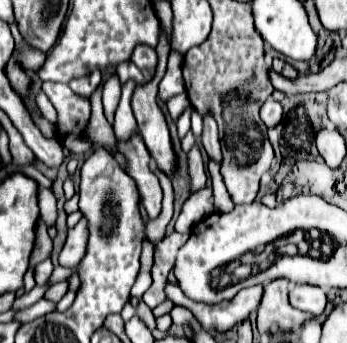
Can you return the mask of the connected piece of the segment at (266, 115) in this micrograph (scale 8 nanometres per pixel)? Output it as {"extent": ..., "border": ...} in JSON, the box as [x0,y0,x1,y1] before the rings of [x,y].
{"extent":[261,98,283,128],"border":[[[269,98],[269,100],[263,104],[263,108],[261,108],[261,118],[263,118],[263,122],[267,124],[267,128],[277,126],[277,124],[283,120],[283,106],[281,106],[277,100]]]}

